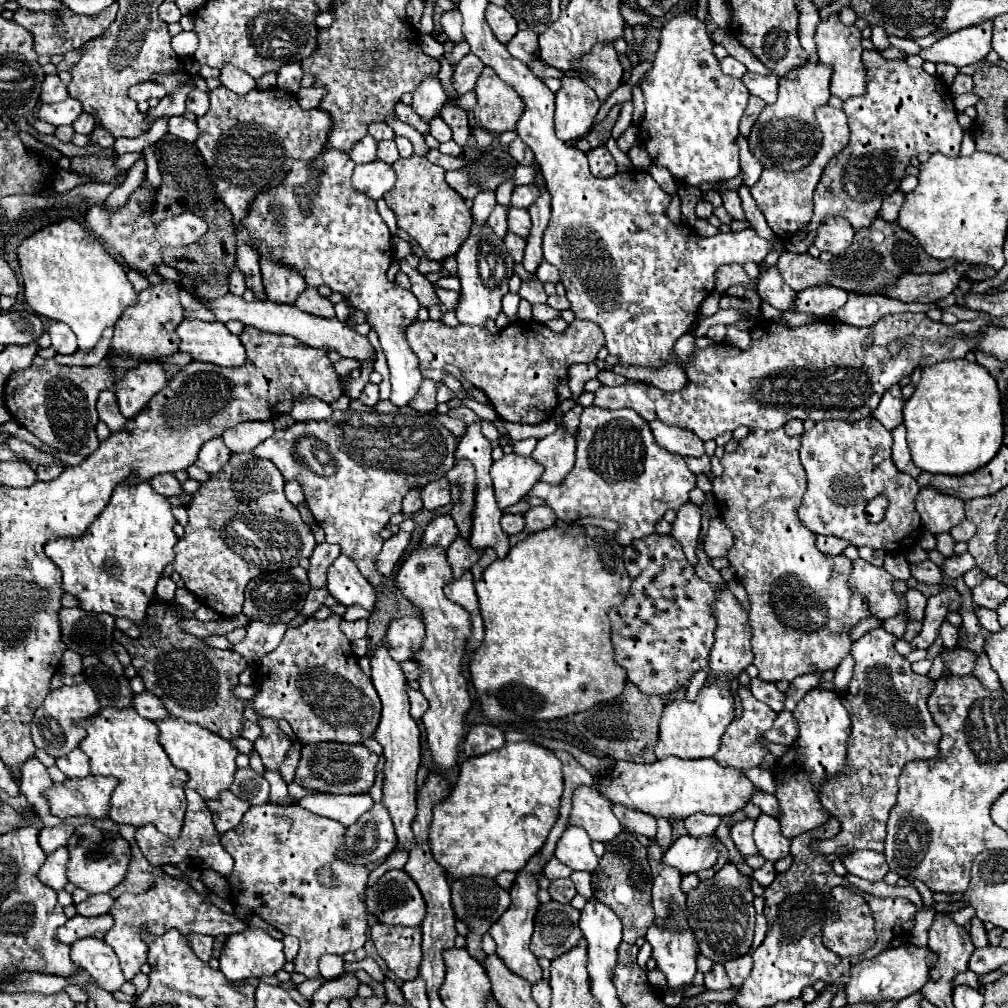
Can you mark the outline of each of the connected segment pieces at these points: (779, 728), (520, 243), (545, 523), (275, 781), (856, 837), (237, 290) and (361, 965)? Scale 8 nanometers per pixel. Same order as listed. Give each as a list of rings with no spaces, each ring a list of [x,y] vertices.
[[[787,710],[779,712],[773,726],[763,736],[765,736],[765,740],[769,740],[773,744],[781,744],[781,746],[793,744],[793,740],[797,738],[797,722],[795,722],[793,714]]]
[[[507,232],[507,236],[505,236],[505,248],[507,248],[507,252],[511,254],[511,258],[519,264],[521,260],[523,260],[523,250],[525,250],[525,240],[523,238],[519,238],[519,236],[515,236],[513,232]]]
[[[535,506],[535,508],[531,508],[529,512],[525,512],[527,528],[519,536],[511,536],[511,546],[517,544],[519,540],[523,540],[529,532],[537,532],[537,530],[545,530],[545,528],[553,526],[555,520],[557,520],[557,516],[555,516],[555,512],[549,506]]]
[[[265,770],[265,780],[271,784],[271,792],[269,792],[269,802],[273,804],[293,804],[291,802],[291,796],[287,792],[287,782],[283,780],[283,776],[277,772],[271,772],[271,770]]]
[[[873,628],[863,634],[857,644],[853,644],[855,670],[847,694],[843,696],[845,708],[851,716],[851,736],[847,740],[847,768],[837,780],[829,780],[821,790],[821,804],[829,810],[841,824],[839,834],[834,838],[812,843],[812,848],[824,855],[833,854],[839,846],[853,850],[875,850],[883,852],[885,846],[885,824],[891,808],[897,804],[897,778],[909,760],[929,760],[939,752],[941,730],[937,728],[933,714],[927,708],[929,692],[933,692],[935,680],[929,676],[919,676],[911,670],[911,664],[895,652],[895,636],[887,630]]]
[[[233,266],[233,268],[231,268],[231,274],[229,274],[229,292],[241,296],[245,290],[247,290],[245,278],[241,276],[241,270],[239,270],[237,266]]]
[[[369,956],[359,962],[344,963],[345,973],[355,972],[359,969],[365,970],[377,982],[382,983],[384,980],[385,975],[383,971],[381,970],[377,962]]]

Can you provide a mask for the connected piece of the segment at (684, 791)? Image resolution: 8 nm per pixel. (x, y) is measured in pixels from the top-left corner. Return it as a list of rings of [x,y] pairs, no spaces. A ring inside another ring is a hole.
[[[667,756],[653,764],[635,764],[617,760],[613,770],[597,780],[595,786],[605,798],[615,804],[651,814],[655,818],[689,818],[691,814],[733,814],[741,810],[751,794],[753,784],[735,768],[725,768],[713,758],[703,760],[681,760],[677,756]]]

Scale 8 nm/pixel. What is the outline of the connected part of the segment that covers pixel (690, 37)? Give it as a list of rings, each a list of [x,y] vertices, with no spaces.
[[[681,14],[671,18],[661,28],[659,50],[653,68],[645,74],[639,86],[645,94],[647,108],[639,132],[655,166],[667,168],[675,180],[693,188],[699,188],[705,182],[717,184],[719,180],[735,178],[741,172],[739,148],[735,140],[739,136],[739,120],[747,108],[749,90],[739,78],[721,72],[719,60],[713,54],[713,40],[705,32],[705,24],[697,20],[697,16]]]

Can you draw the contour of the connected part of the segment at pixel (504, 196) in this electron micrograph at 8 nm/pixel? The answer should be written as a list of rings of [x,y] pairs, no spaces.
[[[507,180],[497,188],[496,190],[496,200],[497,203],[509,208],[510,207],[510,198],[512,191],[514,189],[514,180]]]

